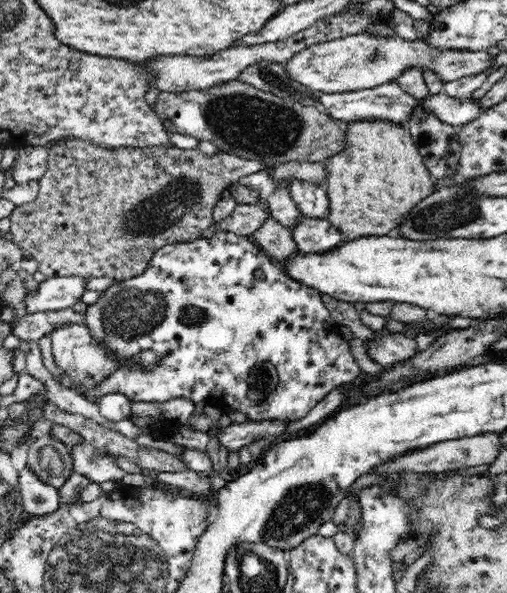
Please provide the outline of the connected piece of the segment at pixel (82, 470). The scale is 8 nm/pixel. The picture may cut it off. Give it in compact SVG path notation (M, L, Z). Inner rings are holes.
M83 442L79 445L69 446L70 458L74 464L74 474L91 478L92 482L105 483L105 481L121 480L125 472L121 470L115 458L102 455L90 443Z

